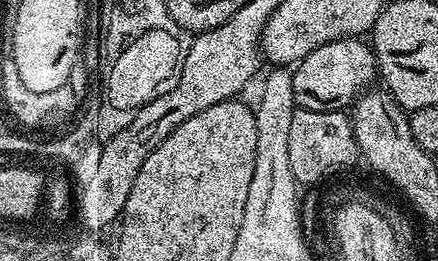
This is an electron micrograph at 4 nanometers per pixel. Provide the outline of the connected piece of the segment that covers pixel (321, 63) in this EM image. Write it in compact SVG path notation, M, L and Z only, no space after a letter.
M362 38L328 42L299 60L293 73L292 94L297 107L325 112L346 110L353 105L359 93L369 89L373 85L370 83L376 80L374 50Z

